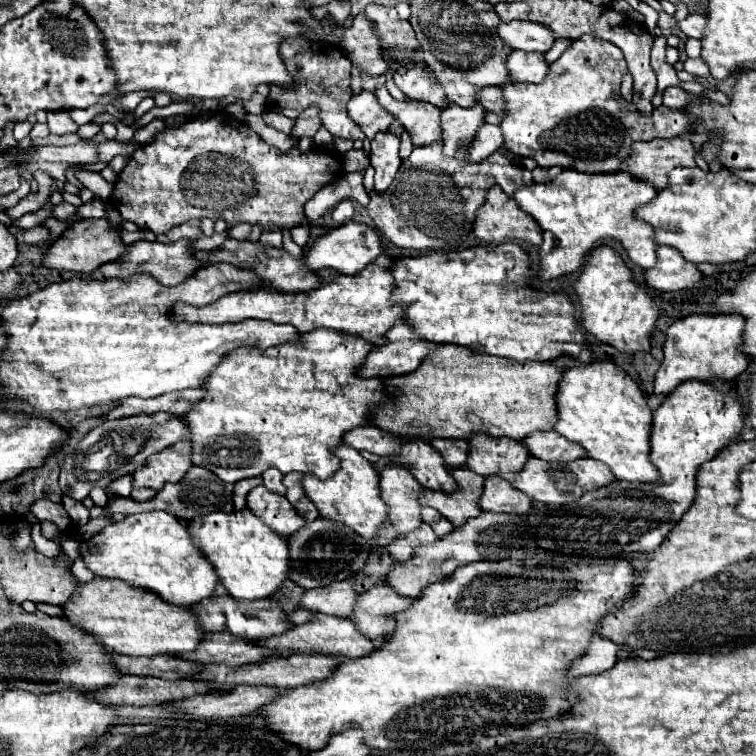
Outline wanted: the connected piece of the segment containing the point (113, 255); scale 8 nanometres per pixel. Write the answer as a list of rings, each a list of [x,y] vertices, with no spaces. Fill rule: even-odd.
[[[78,220],[70,228],[66,228],[60,238],[56,238],[46,250],[44,250],[44,268],[50,270],[66,270],[66,272],[82,272],[92,274],[96,268],[100,268],[106,262],[114,262],[122,256],[122,250],[126,246],[120,242],[118,232],[108,226],[108,222],[102,220]]]

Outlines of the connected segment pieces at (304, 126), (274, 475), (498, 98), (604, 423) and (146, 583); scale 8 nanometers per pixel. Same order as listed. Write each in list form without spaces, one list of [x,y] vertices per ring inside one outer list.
[[[310,106],[296,118],[292,136],[294,138],[302,138],[302,136],[312,138],[320,126],[322,126],[322,122],[318,122],[318,110],[314,110],[314,106]]]
[[[268,468],[268,470],[262,474],[262,478],[264,478],[264,486],[266,486],[270,492],[280,494],[280,496],[286,494],[286,488],[284,488],[284,484],[282,484],[282,474],[280,474],[276,468]]]
[[[484,88],[482,92],[476,94],[476,104],[490,108],[486,110],[486,122],[488,124],[500,124],[504,116],[504,100],[500,88]]]
[[[610,360],[564,366],[556,398],[558,422],[554,428],[570,442],[580,444],[588,458],[604,462],[616,480],[658,482],[658,470],[648,460],[648,434],[652,410],[638,384]]]
[[[142,512],[126,516],[122,522],[112,522],[110,526],[102,528],[98,534],[80,544],[80,556],[86,562],[88,570],[94,572],[94,576],[118,578],[128,586],[154,592],[164,602],[174,606],[190,606],[194,602],[200,602],[212,596],[214,586],[218,584],[214,568],[210,566],[210,562],[206,562],[206,558],[202,558],[202,554],[198,554],[198,548],[194,546],[194,540],[190,538],[186,526],[166,512]]]

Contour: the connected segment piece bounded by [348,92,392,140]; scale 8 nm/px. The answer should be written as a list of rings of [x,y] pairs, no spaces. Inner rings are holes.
[[[360,92],[348,102],[348,116],[362,128],[362,132],[372,140],[376,132],[386,132],[392,118],[386,114],[378,102],[374,102],[374,94]]]

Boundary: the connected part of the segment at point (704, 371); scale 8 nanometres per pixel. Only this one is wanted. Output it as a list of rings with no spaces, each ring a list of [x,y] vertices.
[[[692,314],[680,320],[666,330],[664,342],[664,360],[654,380],[654,394],[666,396],[676,388],[676,384],[684,380],[700,380],[712,386],[730,384],[742,374],[748,366],[748,358],[738,352],[738,344],[742,344],[742,318],[736,314],[728,316],[712,316],[712,314]]]

